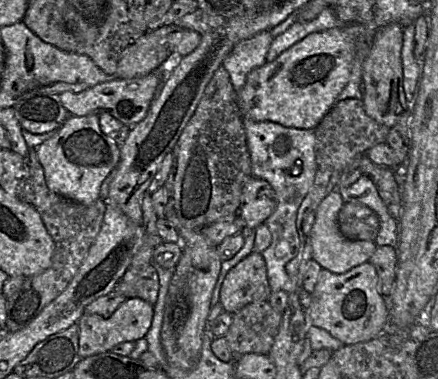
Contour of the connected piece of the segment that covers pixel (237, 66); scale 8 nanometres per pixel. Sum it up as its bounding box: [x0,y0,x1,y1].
[223,31,274,91]

